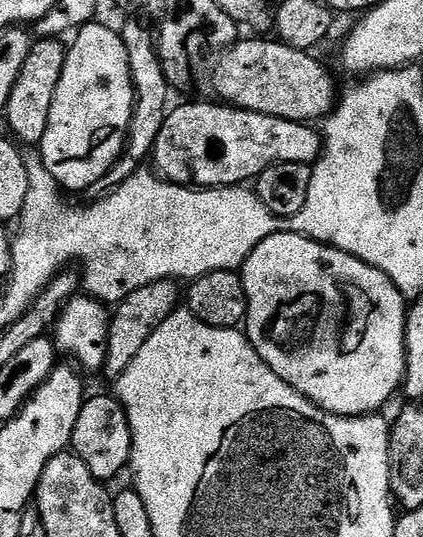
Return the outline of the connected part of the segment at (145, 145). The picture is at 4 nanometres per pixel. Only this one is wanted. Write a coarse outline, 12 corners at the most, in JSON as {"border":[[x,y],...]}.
{"border":[[119,29],[133,80],[121,158],[95,183],[103,197],[150,160],[174,108],[154,30]]}

